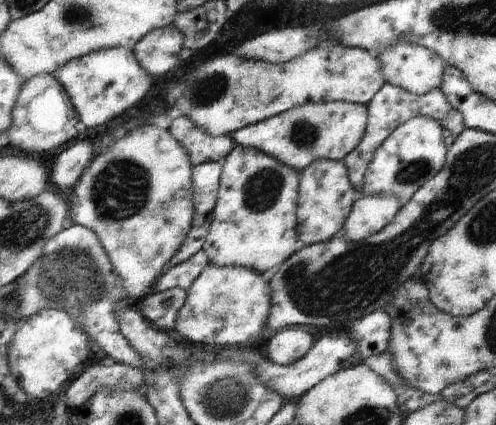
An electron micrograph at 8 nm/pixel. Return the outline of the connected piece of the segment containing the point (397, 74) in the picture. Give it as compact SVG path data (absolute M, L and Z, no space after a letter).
M406 41L389 46L389 49L376 55L376 58L379 60L382 78L386 83L417 95L425 95L431 90L438 89L443 81L444 69L448 66L435 52Z

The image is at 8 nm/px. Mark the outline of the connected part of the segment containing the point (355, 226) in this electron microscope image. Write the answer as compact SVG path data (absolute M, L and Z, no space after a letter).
M368 195L354 201L352 210L334 239L347 239L360 242L378 234L401 209L398 199L393 195Z

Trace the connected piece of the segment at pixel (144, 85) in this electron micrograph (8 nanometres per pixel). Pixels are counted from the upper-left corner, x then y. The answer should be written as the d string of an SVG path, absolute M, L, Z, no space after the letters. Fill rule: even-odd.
M128 47L100 49L66 62L51 75L64 87L76 109L79 121L86 128L102 126L108 120L120 116L146 96L152 76L137 61L133 50Z

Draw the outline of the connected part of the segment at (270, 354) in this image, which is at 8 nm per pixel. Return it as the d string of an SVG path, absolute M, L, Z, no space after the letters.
M302 328L280 329L266 344L267 358L277 365L288 366L304 358L315 340Z

